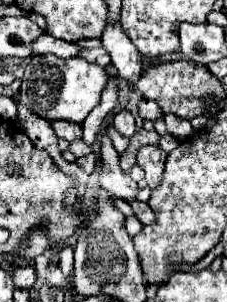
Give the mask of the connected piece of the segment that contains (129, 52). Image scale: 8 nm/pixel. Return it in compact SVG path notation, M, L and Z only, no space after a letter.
M110 20L102 32L102 46L108 50L114 68L118 70L118 76L134 84L142 72L142 56L138 54L136 46L126 38L126 32L122 30L122 20Z

